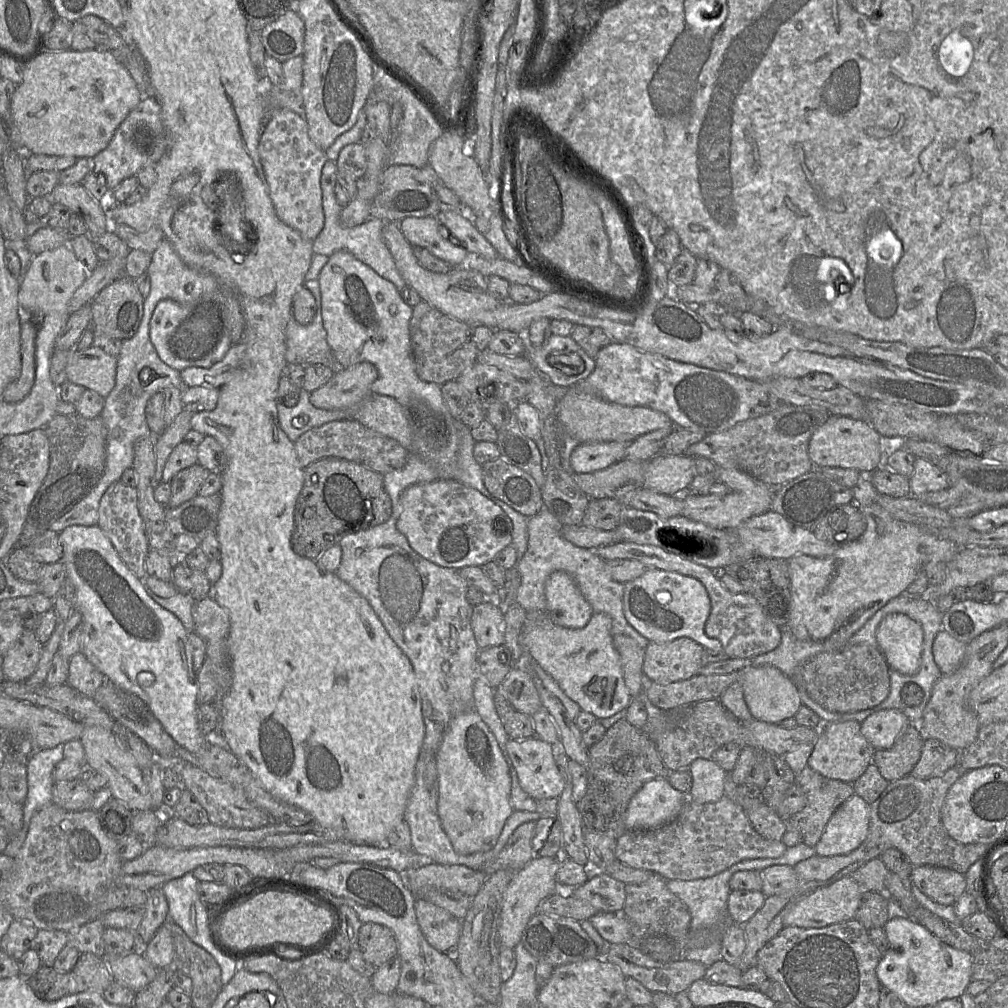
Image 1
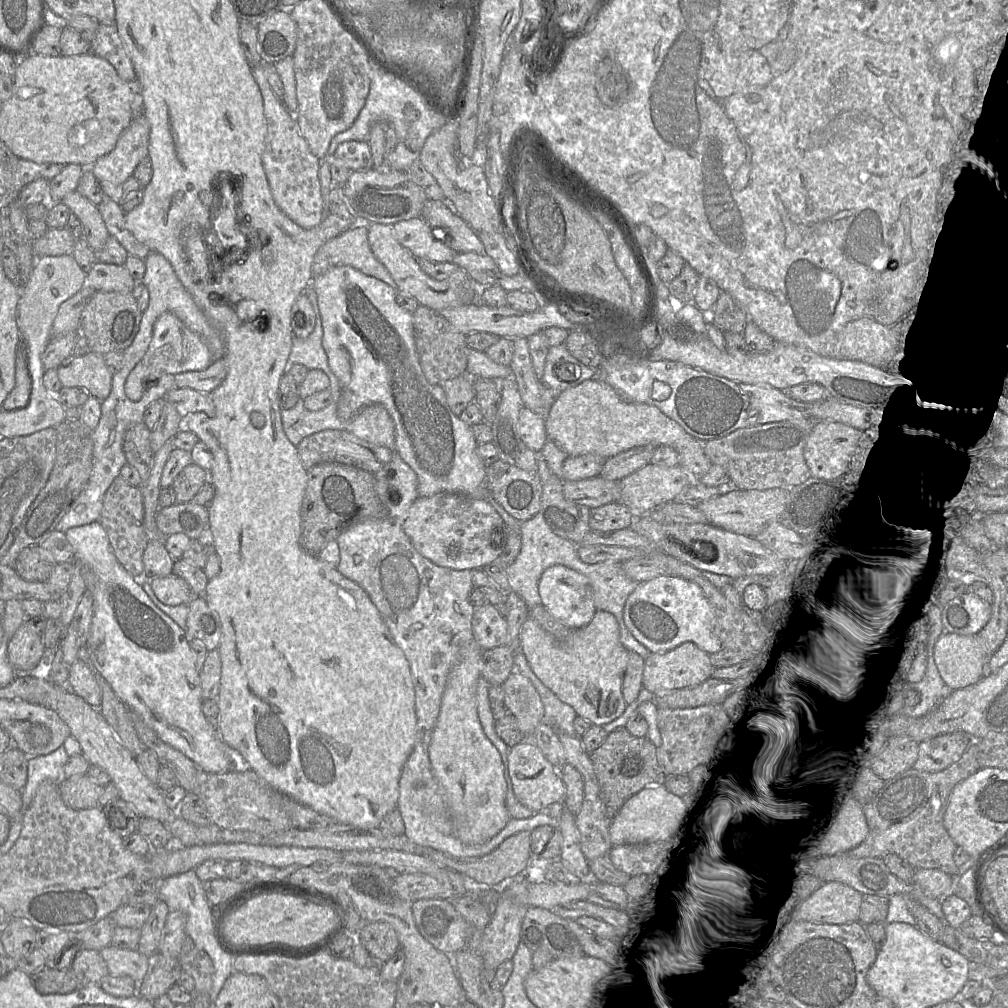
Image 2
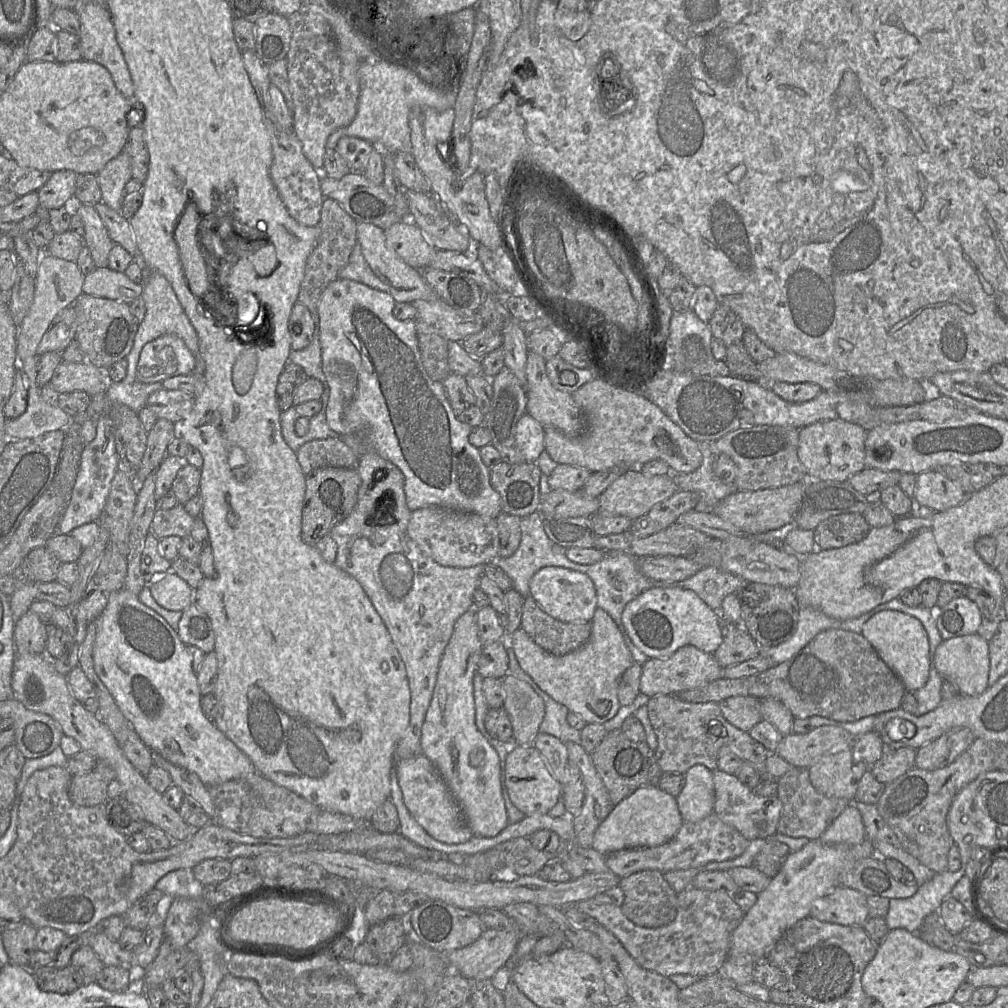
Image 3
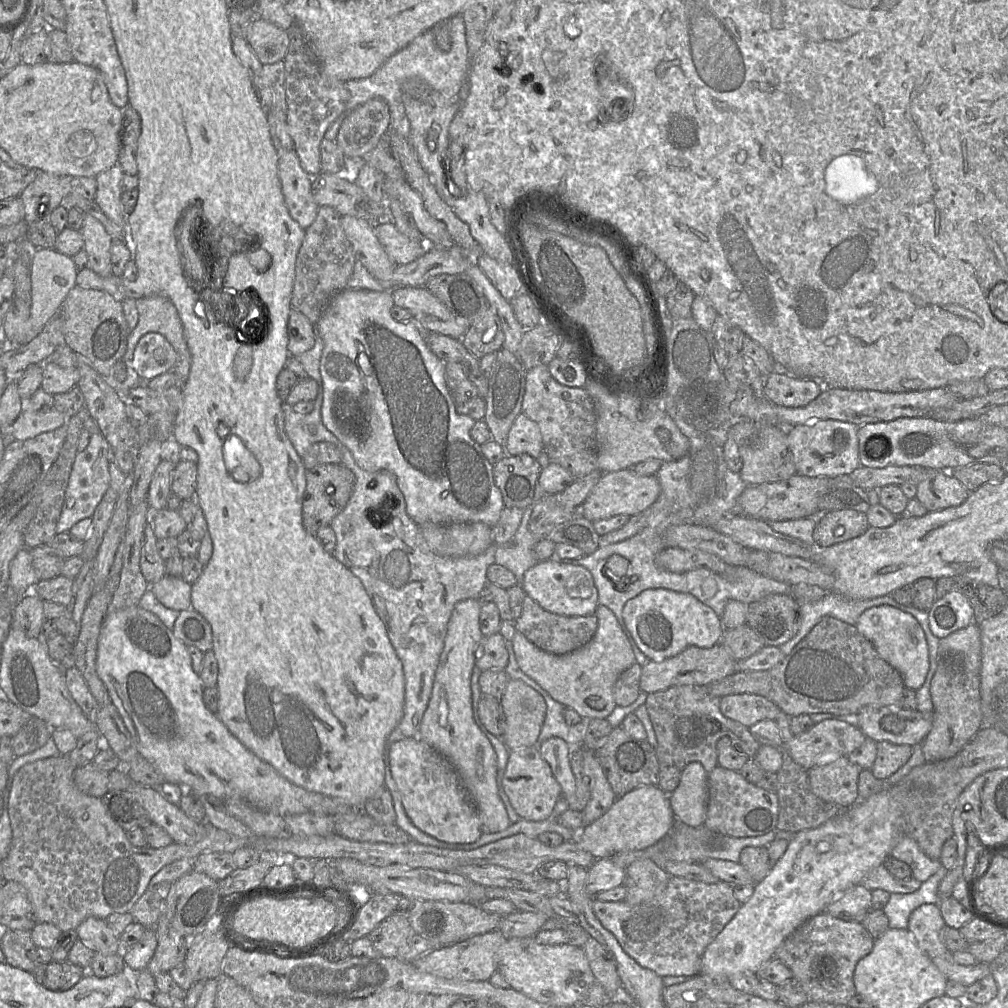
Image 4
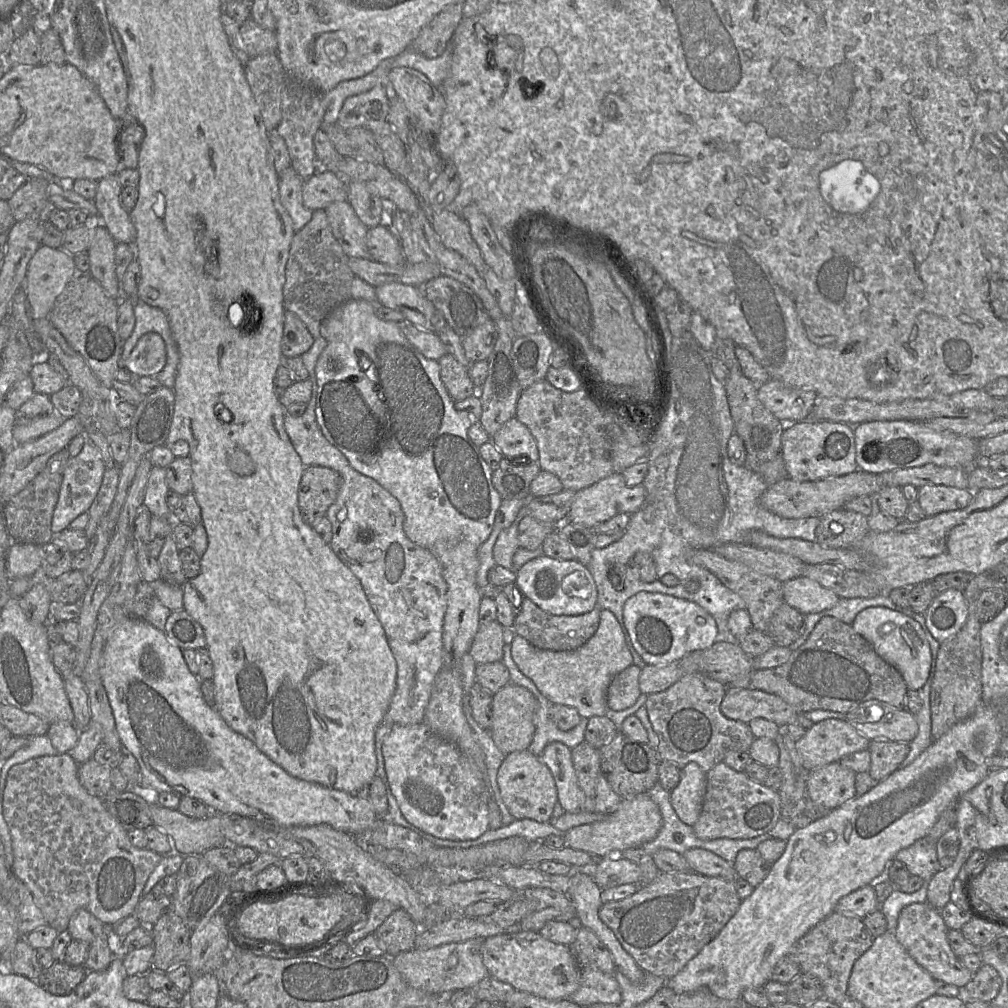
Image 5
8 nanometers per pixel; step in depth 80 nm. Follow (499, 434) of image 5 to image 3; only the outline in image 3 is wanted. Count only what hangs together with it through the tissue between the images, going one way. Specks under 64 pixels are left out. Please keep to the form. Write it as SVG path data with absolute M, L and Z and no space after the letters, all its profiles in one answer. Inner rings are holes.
M525 412L517 422L515 440L525 461L534 463L545 450L544 427Z

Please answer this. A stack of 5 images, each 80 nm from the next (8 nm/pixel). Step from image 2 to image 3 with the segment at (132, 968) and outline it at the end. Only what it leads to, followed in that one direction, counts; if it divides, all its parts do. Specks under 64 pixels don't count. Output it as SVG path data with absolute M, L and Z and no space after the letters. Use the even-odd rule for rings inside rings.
M93 930L89 934L78 936L86 937L86 943L94 950L105 966L133 968L132 952L123 949L118 941L112 941L106 935Z

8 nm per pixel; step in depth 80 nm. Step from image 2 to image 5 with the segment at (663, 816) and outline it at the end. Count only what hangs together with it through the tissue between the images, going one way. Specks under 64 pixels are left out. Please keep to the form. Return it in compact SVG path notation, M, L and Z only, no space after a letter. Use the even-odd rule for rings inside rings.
M642 793L629 799L623 799L616 811L605 815L599 821L565 831L563 838L566 846L585 851L601 859L607 856L619 856L622 851L628 848L636 848L653 840L661 827L662 816L658 805L648 793Z

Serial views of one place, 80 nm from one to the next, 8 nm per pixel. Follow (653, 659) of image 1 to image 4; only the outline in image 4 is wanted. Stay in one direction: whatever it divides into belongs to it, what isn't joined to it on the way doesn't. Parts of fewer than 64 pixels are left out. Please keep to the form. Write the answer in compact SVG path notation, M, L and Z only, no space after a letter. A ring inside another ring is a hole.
M722 643L710 648L690 646L676 656L663 661L647 661L641 670L640 690L649 694L678 685L712 684L737 671L737 662Z

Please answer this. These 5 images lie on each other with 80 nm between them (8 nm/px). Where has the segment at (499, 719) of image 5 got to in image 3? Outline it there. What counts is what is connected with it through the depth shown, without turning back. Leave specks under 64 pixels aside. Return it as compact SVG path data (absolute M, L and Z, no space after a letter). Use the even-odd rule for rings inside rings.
M507 674L503 679L504 702L502 708L507 712L513 728L512 745L533 745L539 733L539 727L545 715L543 699L525 681Z

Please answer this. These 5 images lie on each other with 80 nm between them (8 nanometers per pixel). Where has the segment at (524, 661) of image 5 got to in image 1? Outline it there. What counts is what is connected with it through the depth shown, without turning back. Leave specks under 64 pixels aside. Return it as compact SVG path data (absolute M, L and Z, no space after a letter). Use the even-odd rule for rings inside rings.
M527 612L527 618L520 633L520 644L525 652L547 672L583 711L592 713L597 719L608 718L627 708L632 697L624 683L620 655L612 641L612 620L603 612L594 612L589 622L580 629L556 625L545 612Z

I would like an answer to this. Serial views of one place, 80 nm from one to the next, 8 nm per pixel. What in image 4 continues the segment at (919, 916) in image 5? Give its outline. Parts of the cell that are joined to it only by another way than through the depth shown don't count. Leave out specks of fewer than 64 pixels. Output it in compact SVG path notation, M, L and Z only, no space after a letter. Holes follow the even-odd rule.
M923 904L910 914L907 930L914 935L918 947L932 960L947 980L968 987L991 974L991 967L987 964L976 963L964 966L954 960L953 953L940 938L944 925L939 904Z

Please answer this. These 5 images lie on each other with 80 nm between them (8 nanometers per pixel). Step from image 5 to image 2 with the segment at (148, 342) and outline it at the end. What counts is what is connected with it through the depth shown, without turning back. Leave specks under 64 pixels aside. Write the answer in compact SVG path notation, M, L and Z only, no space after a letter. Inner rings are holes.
M171 312L161 314L153 326L153 336L143 358L130 372L125 383L125 393L133 401L139 400L147 383L156 381L163 374L179 374L204 370L214 361L207 344Z

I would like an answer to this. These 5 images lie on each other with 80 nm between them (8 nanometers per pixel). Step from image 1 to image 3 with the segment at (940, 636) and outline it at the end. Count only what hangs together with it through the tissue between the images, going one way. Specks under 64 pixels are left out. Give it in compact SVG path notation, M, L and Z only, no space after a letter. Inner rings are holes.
M979 633L942 640L936 648L934 663L943 681L953 684L961 694L978 696L988 687L988 642Z

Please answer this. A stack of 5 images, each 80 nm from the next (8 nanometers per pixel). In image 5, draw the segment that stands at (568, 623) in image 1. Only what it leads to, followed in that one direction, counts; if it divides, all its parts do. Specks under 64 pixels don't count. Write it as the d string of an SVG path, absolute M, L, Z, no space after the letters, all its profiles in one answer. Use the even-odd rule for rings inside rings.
M536 557L516 569L515 584L525 598L553 615L580 615L597 606L597 588L590 570L575 559Z

